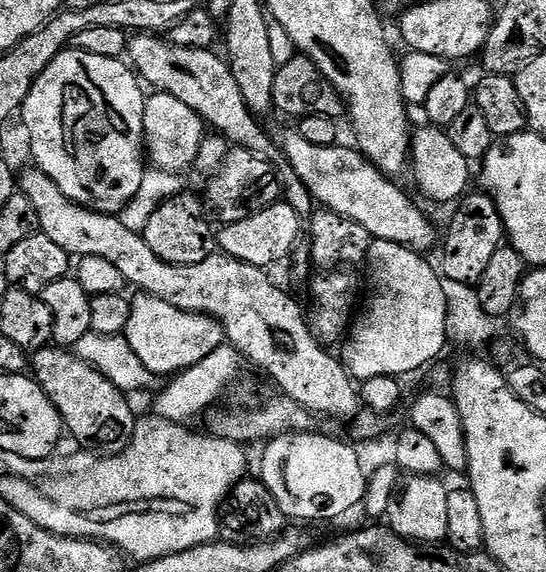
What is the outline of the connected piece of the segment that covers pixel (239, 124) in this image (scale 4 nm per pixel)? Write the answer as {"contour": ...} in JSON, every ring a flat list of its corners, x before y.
{"contour":[[144,33,134,34,127,43,128,62,146,84,149,82,153,86,154,92,175,97,178,101,183,101,183,105,195,109,195,113,199,113,201,120,216,134,228,139,230,144,245,147,248,151,269,153,269,150,274,150,274,140,261,128,262,120,250,111,247,101,243,101,243,92,239,89,235,81,235,73,231,73,228,62,218,52,217,56,215,52,216,50,203,47,174,47,168,38]]}

